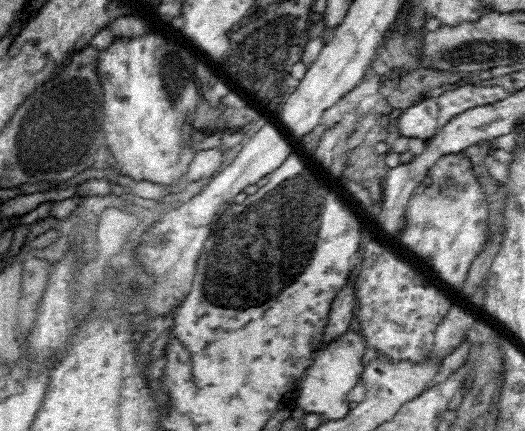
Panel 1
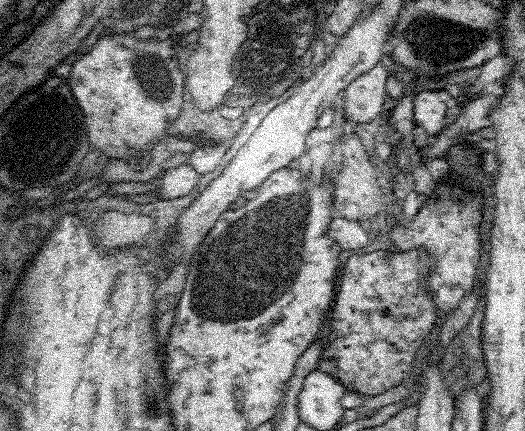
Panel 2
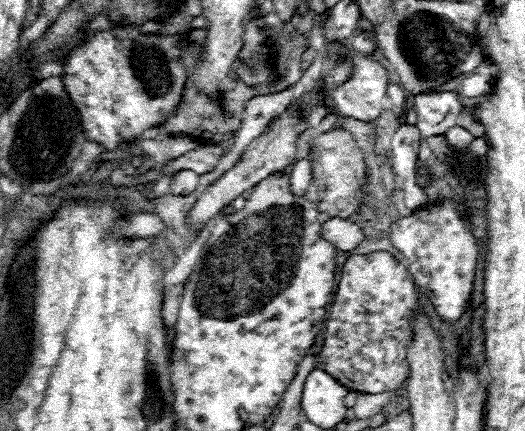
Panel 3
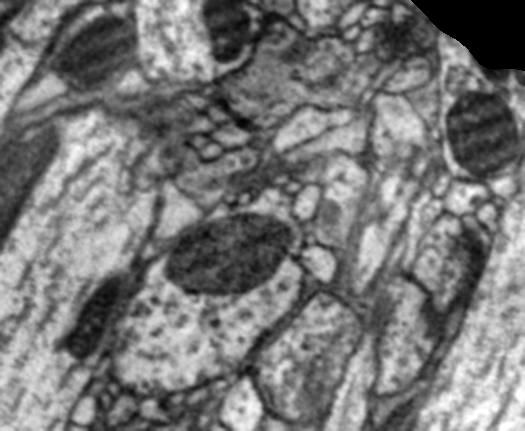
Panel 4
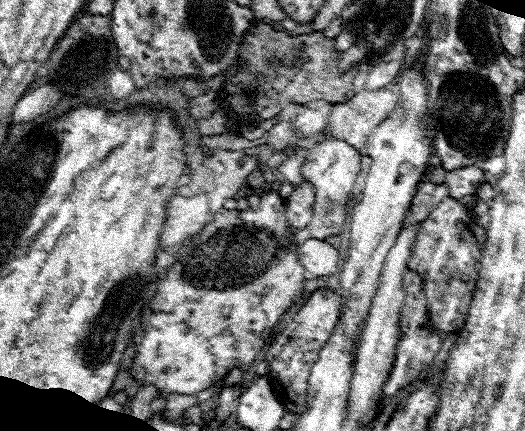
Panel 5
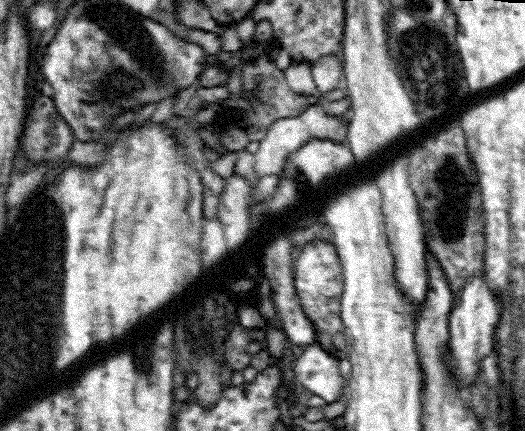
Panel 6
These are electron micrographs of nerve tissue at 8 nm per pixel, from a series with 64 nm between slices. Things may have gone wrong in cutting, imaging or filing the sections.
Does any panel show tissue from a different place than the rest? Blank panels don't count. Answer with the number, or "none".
none

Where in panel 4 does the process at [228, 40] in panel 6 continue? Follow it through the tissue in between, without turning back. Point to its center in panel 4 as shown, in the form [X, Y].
[279, 3]

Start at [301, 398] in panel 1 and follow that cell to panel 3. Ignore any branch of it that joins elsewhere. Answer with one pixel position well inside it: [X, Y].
[322, 402]

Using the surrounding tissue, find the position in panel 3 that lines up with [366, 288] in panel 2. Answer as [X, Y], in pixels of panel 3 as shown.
[366, 288]

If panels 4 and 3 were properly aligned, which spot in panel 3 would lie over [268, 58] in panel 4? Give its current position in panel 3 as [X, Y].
[200, 71]

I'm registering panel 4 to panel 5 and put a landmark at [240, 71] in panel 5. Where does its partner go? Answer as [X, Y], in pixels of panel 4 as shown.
[252, 70]

